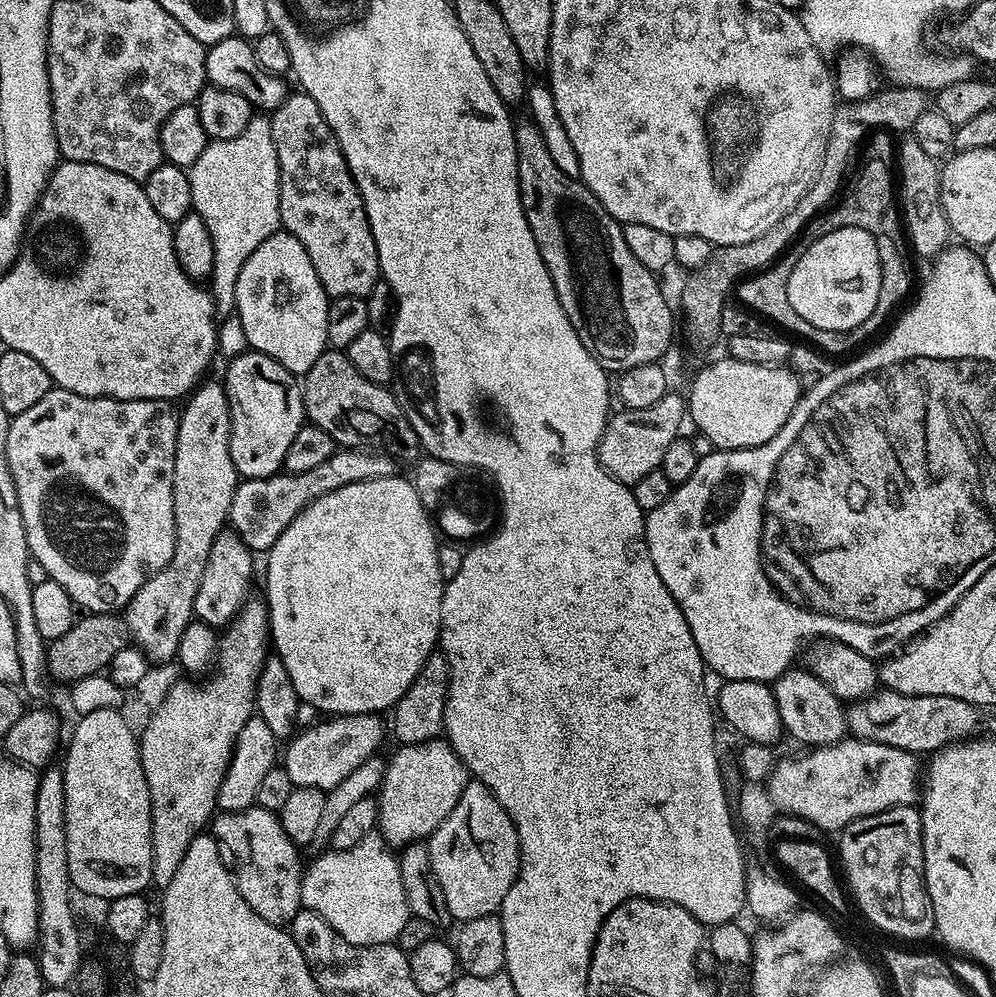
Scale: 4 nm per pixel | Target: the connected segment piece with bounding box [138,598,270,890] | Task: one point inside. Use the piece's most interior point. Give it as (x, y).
(184, 750)

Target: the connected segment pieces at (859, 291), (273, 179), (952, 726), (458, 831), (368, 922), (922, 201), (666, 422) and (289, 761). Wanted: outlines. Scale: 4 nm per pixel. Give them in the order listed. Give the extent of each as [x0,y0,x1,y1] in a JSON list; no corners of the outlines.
[[786,226,882,332],[187,115,281,317],[847,690,980,754],[426,778,520,921],[300,831,410,946],[898,134,950,258],[600,390,686,485],[282,712,386,790]]

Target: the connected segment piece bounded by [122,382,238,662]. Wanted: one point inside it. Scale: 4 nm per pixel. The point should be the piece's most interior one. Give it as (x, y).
(205, 477)

